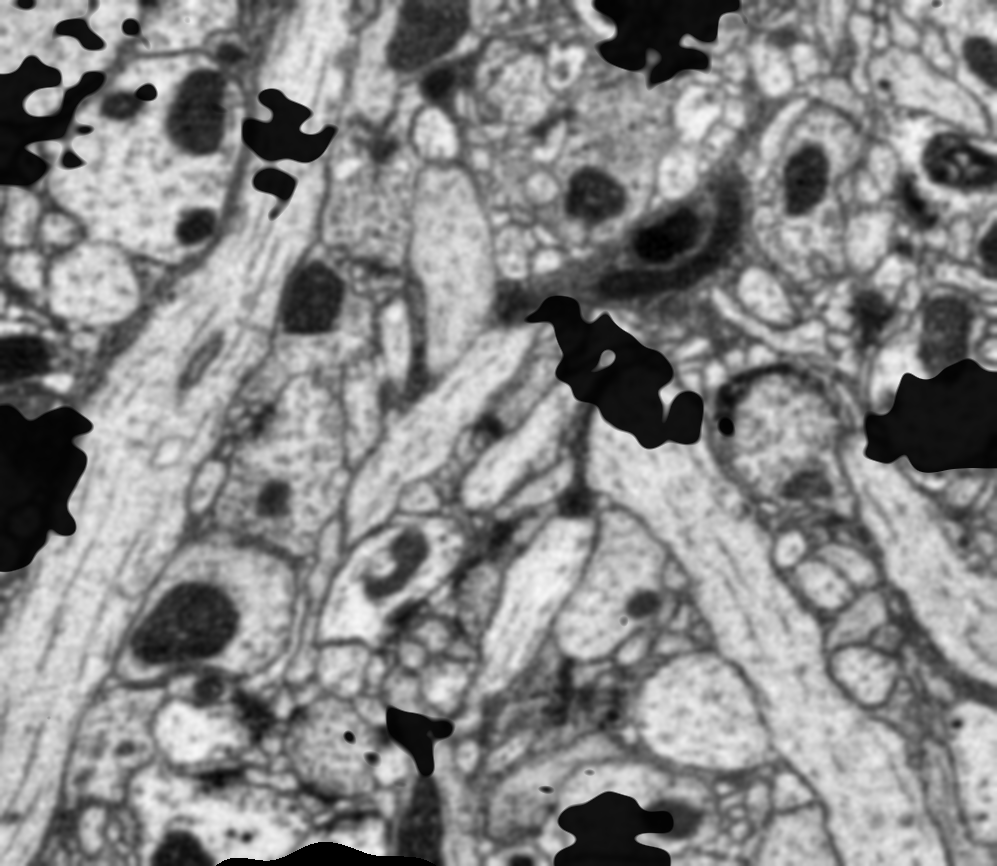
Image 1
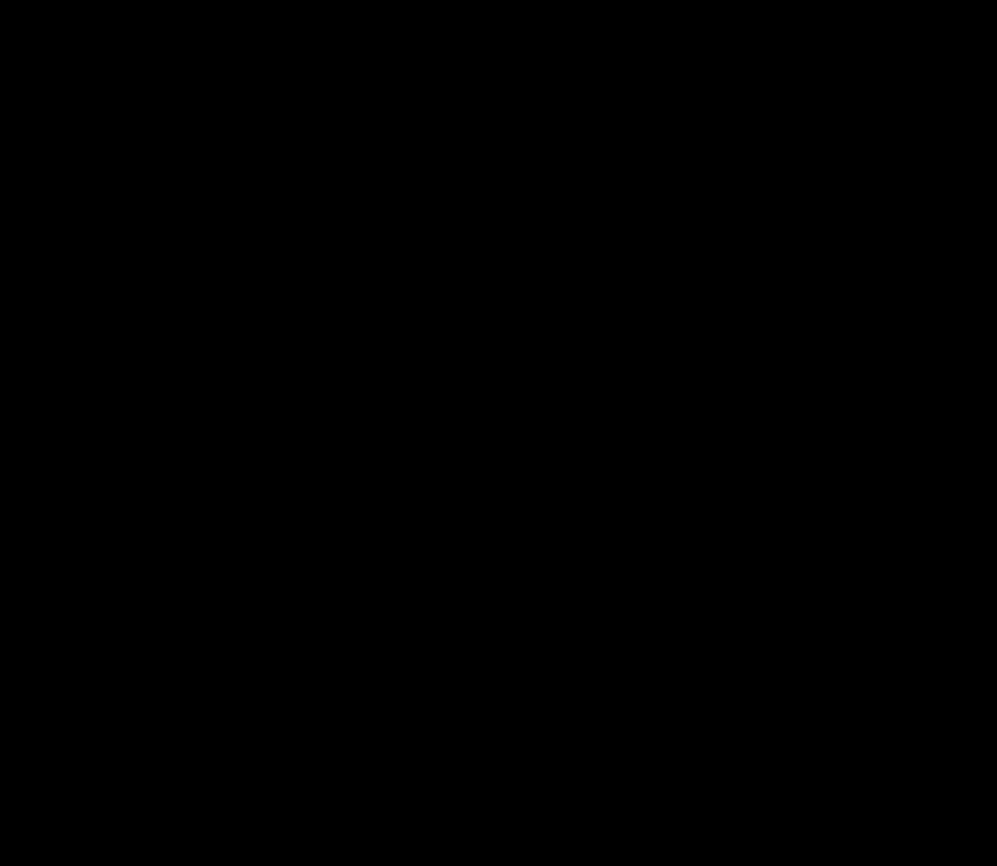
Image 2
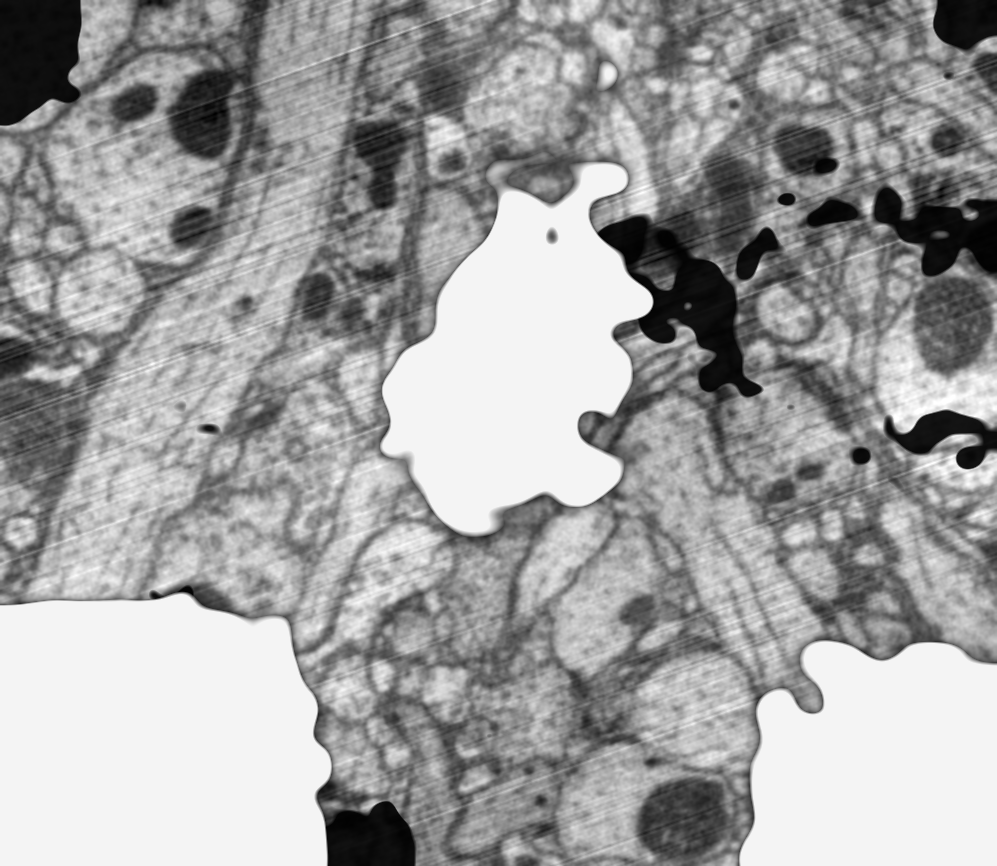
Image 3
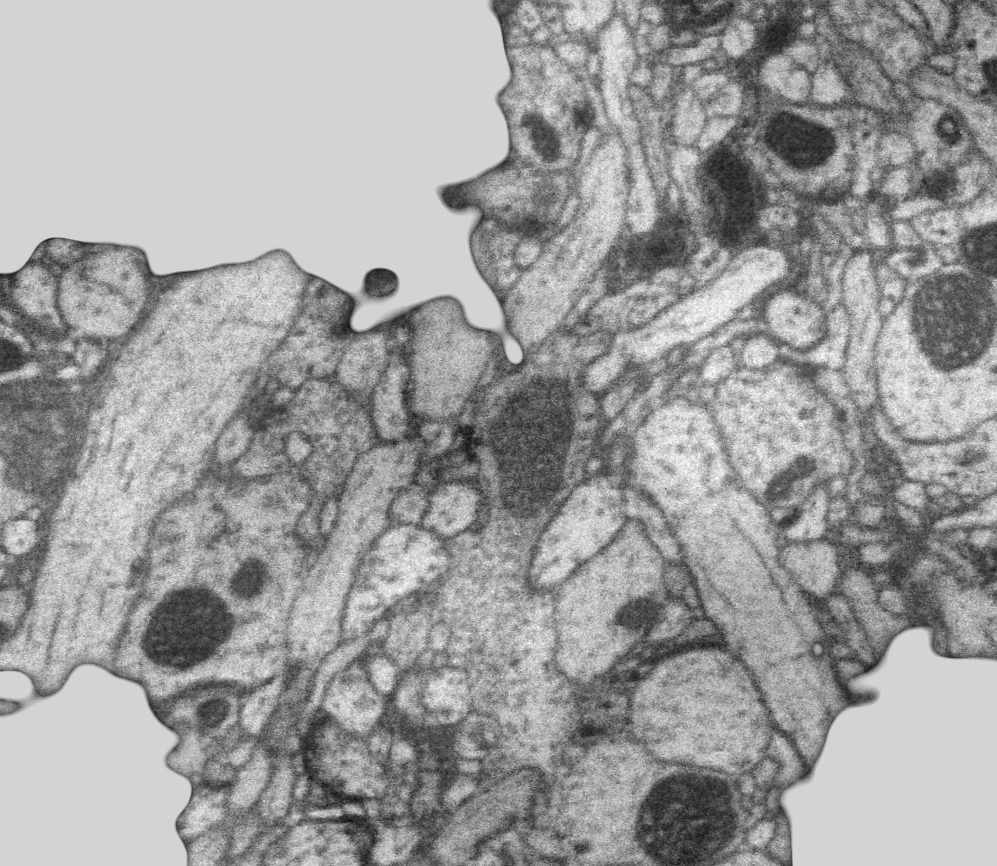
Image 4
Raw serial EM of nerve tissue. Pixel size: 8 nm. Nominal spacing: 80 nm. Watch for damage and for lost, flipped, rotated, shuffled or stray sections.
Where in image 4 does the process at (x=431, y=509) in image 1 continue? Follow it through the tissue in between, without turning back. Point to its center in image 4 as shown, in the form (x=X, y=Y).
(x=410, y=506)

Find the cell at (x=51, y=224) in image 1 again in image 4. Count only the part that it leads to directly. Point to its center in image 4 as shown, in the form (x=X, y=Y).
(x=65, y=247)

